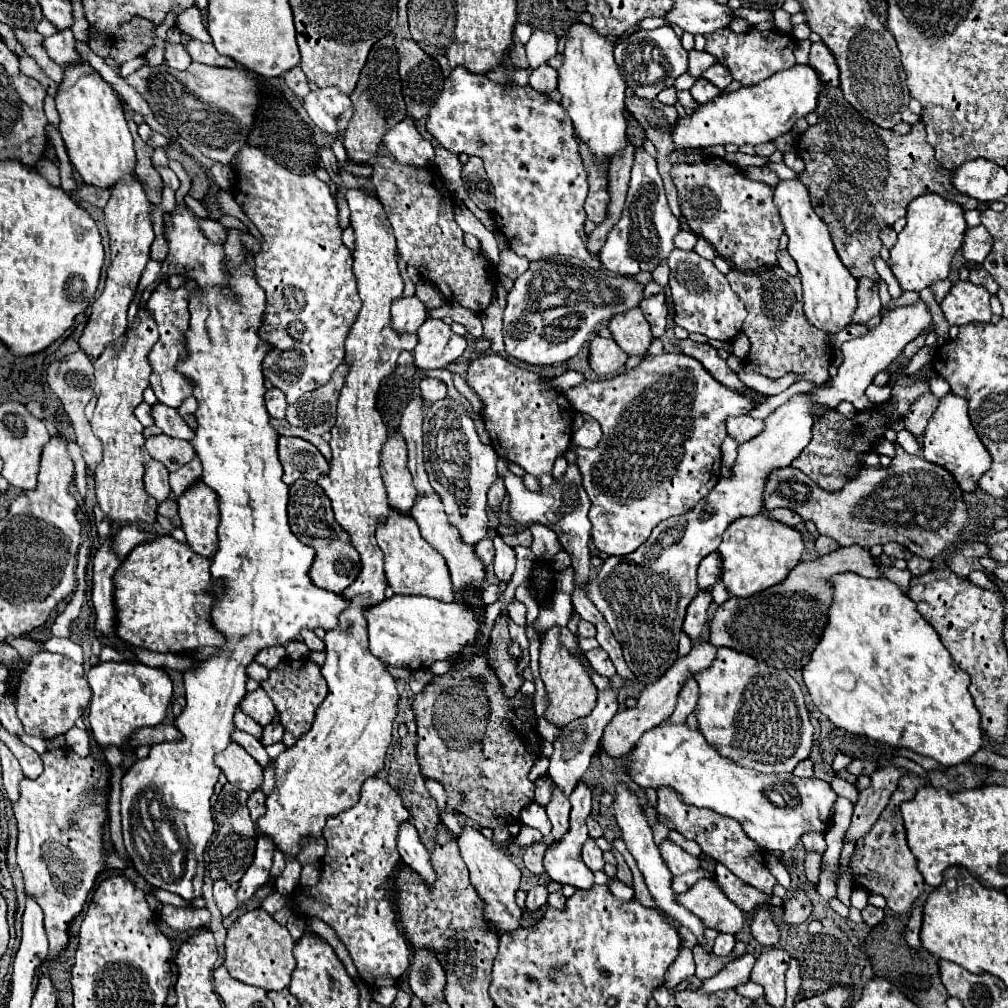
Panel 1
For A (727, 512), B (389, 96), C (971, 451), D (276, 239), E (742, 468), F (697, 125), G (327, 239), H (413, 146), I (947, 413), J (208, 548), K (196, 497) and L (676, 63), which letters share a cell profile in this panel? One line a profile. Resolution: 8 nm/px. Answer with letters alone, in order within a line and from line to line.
A E
B
C I
D G
F
H
J K
L

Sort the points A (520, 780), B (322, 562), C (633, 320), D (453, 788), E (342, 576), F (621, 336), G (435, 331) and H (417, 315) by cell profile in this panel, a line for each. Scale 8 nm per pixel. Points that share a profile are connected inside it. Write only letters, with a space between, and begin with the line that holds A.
A D
B E
C F
G
H

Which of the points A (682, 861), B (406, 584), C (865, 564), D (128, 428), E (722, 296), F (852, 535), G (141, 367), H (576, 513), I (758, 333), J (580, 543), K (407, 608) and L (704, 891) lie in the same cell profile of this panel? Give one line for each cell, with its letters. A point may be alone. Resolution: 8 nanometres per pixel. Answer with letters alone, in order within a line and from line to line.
A
B
C
D G
E
F
H J
I
K
L

